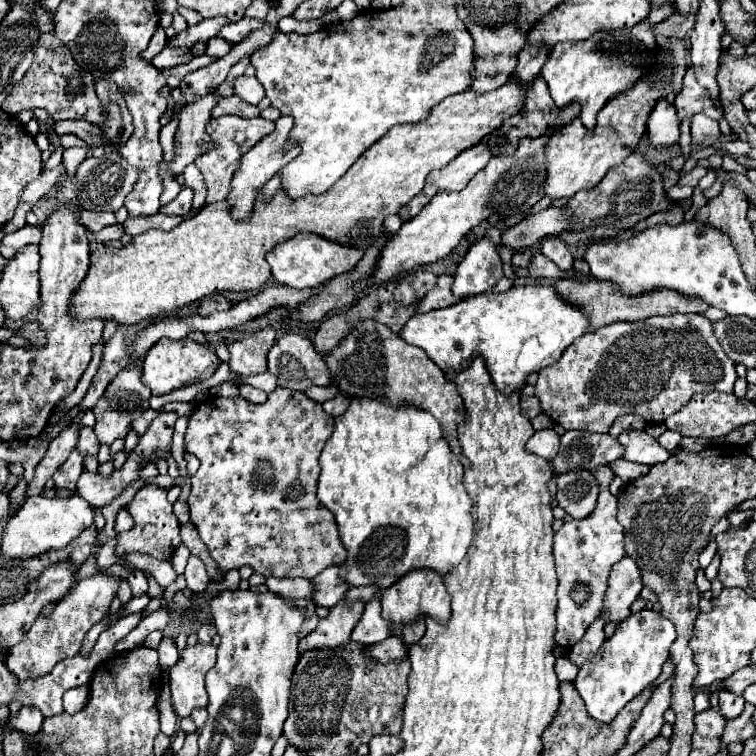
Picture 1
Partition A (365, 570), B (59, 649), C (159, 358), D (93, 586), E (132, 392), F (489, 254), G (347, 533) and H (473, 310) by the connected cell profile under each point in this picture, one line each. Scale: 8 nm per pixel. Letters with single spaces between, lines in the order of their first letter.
A G
B D
C
E
F
H

